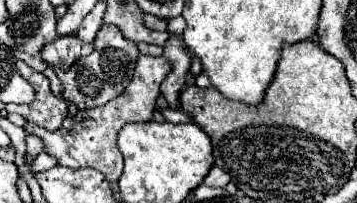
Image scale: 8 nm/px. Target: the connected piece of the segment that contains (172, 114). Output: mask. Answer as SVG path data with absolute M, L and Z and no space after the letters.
M161 109L161 113L171 123L189 123L191 121L191 117L187 113L183 113L181 109Z

